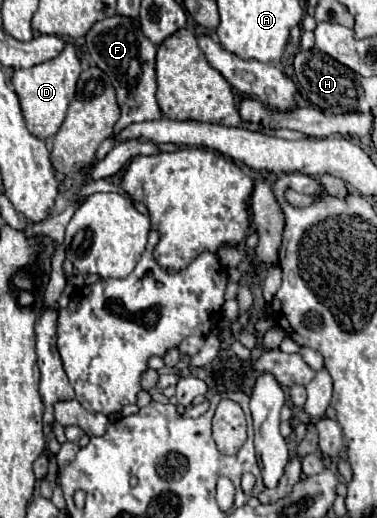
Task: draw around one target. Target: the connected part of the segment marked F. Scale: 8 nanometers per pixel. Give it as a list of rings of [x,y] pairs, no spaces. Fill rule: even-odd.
[[[113,16],[113,18],[101,20],[99,24],[93,24],[93,28],[85,36],[85,46],[93,62],[109,76],[117,92],[117,104],[121,108],[121,118],[117,120],[115,130],[113,130],[115,134],[111,134],[95,154],[95,160],[101,160],[117,144],[119,132],[125,130],[129,124],[161,118],[161,108],[155,98],[155,92],[157,92],[155,52],[157,48],[143,36],[139,28],[139,20],[125,18],[125,16]]]

